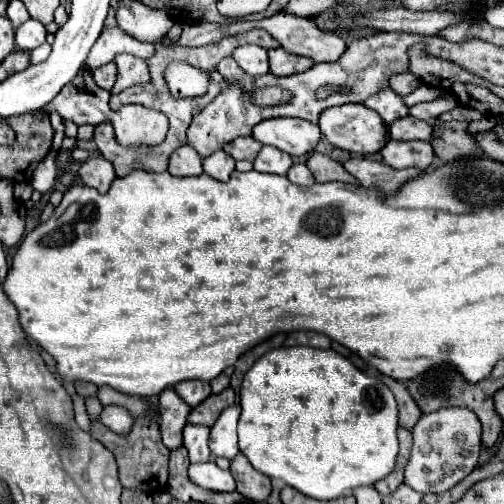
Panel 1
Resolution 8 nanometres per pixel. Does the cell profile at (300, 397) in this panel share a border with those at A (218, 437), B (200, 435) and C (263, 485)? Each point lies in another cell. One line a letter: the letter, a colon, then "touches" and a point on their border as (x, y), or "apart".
A: touches (236, 429)
B: apart
C: touches (254, 467)

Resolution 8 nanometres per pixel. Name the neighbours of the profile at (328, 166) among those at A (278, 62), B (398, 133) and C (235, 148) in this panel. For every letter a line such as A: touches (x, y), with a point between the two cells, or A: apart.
A: apart
B: apart
C: apart

